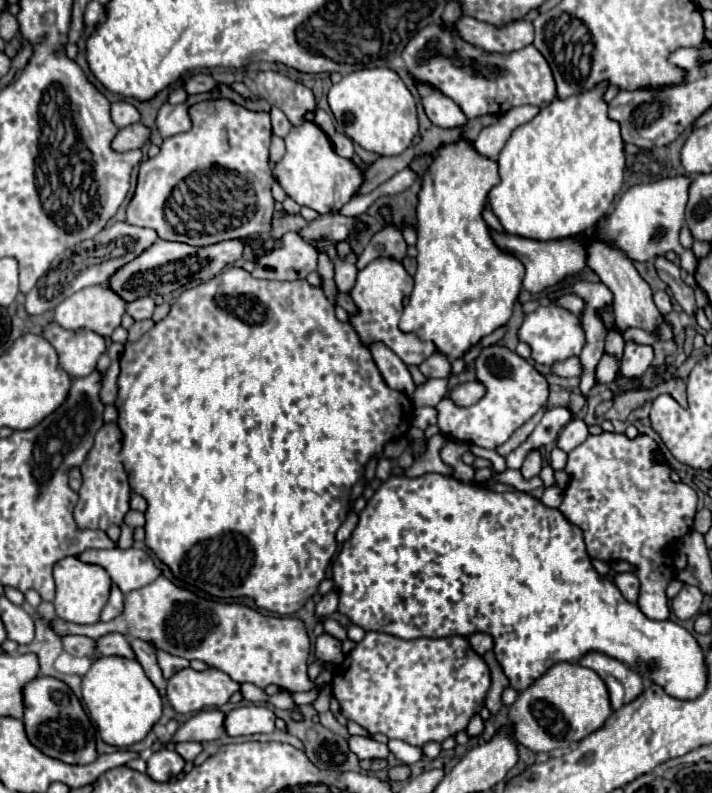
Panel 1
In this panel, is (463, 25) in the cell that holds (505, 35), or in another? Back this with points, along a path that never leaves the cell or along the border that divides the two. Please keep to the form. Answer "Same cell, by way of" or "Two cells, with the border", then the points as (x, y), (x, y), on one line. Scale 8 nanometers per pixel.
Same cell, by way of (483, 29)

